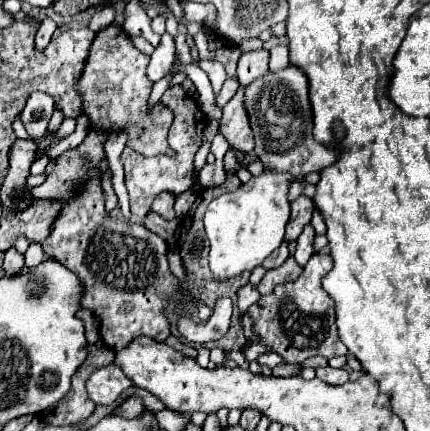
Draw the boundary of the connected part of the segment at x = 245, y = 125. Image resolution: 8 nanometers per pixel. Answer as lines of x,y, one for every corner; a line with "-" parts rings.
243,86
223,108
223,116
219,120
219,134
223,134
231,150
249,154
253,150
253,134
249,130
249,118
245,114
245,106
241,102
241,90

